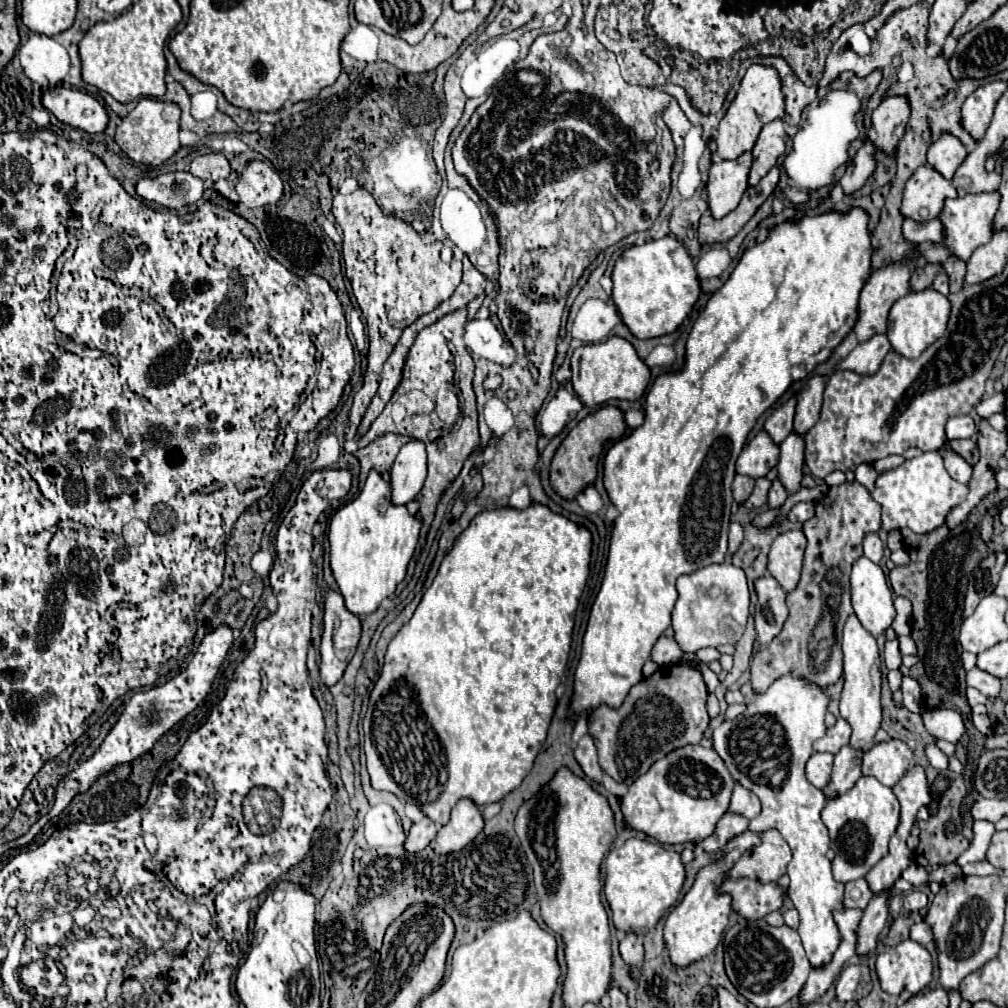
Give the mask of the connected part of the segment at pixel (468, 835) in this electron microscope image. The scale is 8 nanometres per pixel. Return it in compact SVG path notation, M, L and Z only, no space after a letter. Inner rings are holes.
M464 798L454 806L450 822L438 830L432 848L434 852L440 854L462 850L482 832L482 828L484 828L482 808L474 804L470 798Z

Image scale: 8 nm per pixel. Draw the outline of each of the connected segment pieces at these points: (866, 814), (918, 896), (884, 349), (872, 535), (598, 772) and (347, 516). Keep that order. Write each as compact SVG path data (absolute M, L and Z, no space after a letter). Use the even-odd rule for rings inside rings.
M862 776L852 790L826 802L822 820L830 832L830 848L836 852L832 872L836 882L852 882L864 878L868 870L888 854L888 842L898 828L900 804L892 788L880 784L872 776Z
M910 892L910 894L906 894L906 898L904 898L904 908L906 908L908 912L912 912L912 910L922 910L922 908L926 908L926 904L928 904L928 900L926 900L926 894L924 894L924 892Z
M874 334L870 340L856 344L854 350L842 360L836 362L836 366L842 366L846 370L858 372L858 374L872 374L880 368L884 356L890 352L890 342L886 334Z
M868 532L864 536L864 556L868 556L872 562L880 562L882 554L884 554L884 544L878 532Z
M590 734L582 736L574 748L574 758L578 760L578 764L582 766L584 774L590 780L600 782L602 780L602 768L598 764L598 756L596 756L596 746L594 746L594 738Z
M374 470L368 474L360 496L334 514L328 532L330 566L346 608L352 614L372 614L384 598L394 594L406 576L420 526L420 518L410 516L406 506L394 506L390 502L390 484Z

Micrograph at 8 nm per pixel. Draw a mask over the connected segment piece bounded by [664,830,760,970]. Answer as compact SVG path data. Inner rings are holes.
M746 830L744 834L732 838L726 848L722 850L722 858L720 854L716 856L714 864L702 868L696 876L696 882L694 886L688 890L688 894L682 898L682 902L670 912L670 916L666 918L666 924L664 924L664 942L666 942L666 950L670 954L670 962L684 970L688 968L690 964L706 958L710 952L714 952L714 948L718 946L720 938L722 938L722 932L724 928L728 926L728 918L730 918L730 904L732 904L732 898L730 896L724 896L724 894L718 894L716 888L722 884L722 874L724 870L728 870L744 850L752 848L760 844L760 834L754 834L750 830Z

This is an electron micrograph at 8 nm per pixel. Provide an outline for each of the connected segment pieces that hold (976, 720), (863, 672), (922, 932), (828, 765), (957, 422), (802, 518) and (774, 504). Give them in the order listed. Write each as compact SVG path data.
M986 714L972 715L972 722L975 728L984 735L988 735L992 731L991 722Z
M852 614L844 624L844 638L842 638L842 652L844 652L844 690L840 698L840 716L850 724L852 736L850 746L858 752L866 752L874 746L874 734L880 728L882 714L880 714L880 654L876 646L876 638L860 624L860 620Z
M920 922L920 924L914 924L912 930L910 930L910 938L922 946L926 946L930 940L932 940L932 928L926 924L926 922Z
M828 752L810 756L810 760L806 764L806 778L810 780L812 786L822 790L828 784L830 772L832 772L832 760L834 760L834 756Z
M954 416L946 422L946 436L948 440L958 440L958 438L972 438L976 434L976 424L974 420L966 416Z
M798 502L792 506L788 520L790 522L806 522L814 516L814 508L816 508L816 502Z
M776 478L772 482L772 488L770 488L770 496L768 496L768 506L770 508L780 508L784 504L784 500L788 498L788 494L784 492L784 486L780 484L780 480Z

